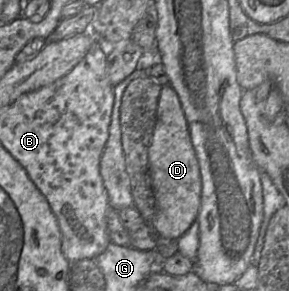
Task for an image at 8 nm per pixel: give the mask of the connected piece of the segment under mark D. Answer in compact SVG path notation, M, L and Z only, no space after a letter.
M163 85L157 121L148 151L152 185L156 196L153 228L160 238L179 239L197 219L201 207L202 181L188 123L176 91Z

